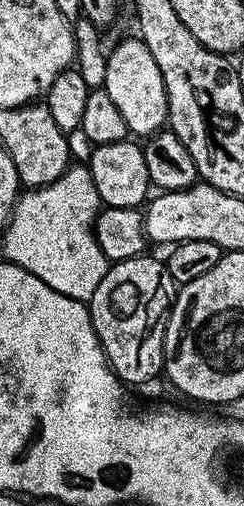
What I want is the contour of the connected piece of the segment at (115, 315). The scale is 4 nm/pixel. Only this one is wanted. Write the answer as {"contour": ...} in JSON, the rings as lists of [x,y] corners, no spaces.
{"contour":[[[150,254],[111,263],[104,274],[104,282],[96,286],[96,294],[92,294],[88,301],[90,321],[102,344],[106,361],[123,385],[146,384],[163,375],[166,363],[166,322],[175,295],[176,285],[168,274],[165,263],[161,259],[153,260]]]}

